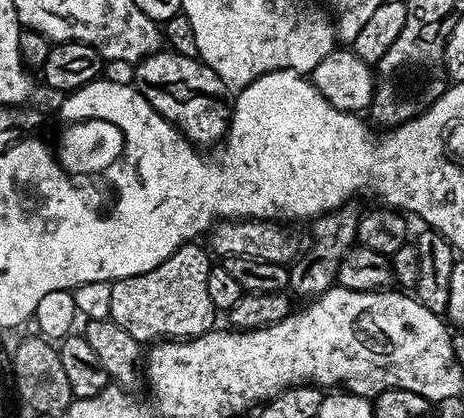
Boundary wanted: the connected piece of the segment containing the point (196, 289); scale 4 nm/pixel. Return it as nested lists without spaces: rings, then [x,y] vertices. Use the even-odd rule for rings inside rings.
[[[188,242],[178,248],[178,252],[162,260],[158,268],[111,283],[109,318],[114,324],[126,328],[126,332],[130,332],[130,336],[141,344],[197,338],[200,334],[207,334],[213,329],[215,322],[212,321],[218,318],[218,311],[214,304],[210,304],[206,284],[213,265],[213,259],[203,245]]]

